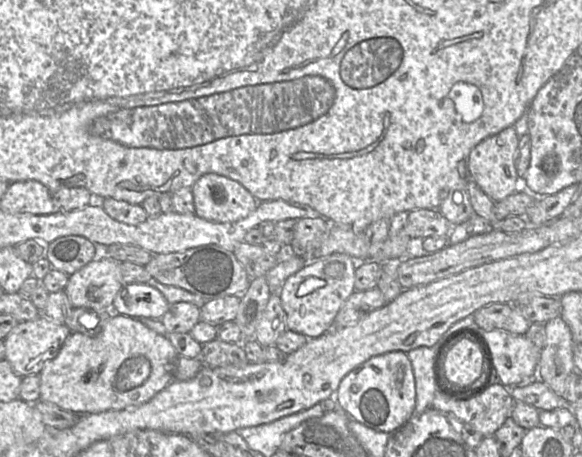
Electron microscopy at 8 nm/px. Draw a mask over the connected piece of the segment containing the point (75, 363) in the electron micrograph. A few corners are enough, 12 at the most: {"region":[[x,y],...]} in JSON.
{"region":[[140,319],[71,333],[40,400],[77,415],[149,401],[179,354]]}

